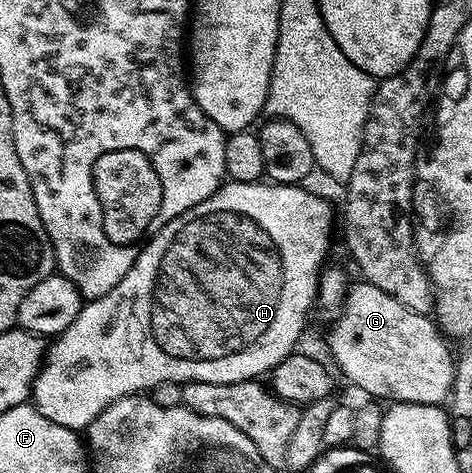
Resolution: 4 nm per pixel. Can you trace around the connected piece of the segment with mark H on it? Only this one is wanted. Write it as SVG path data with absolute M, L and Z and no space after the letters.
M228 180L226 183L219 186L217 192L209 199L205 200L196 208L190 216L186 219L180 220L174 228L168 227L163 230L162 233L158 233L157 236L151 238L148 241L147 246L139 253L139 258L135 260L135 266L127 272L125 279L121 279L121 283L116 287L109 295L99 298L97 301L93 301L82 306L80 314L77 315L77 319L71 326L59 336L54 338L53 343L55 346L48 348L45 353L45 360L42 369L39 371L39 376L35 378L33 386L33 404L38 409L41 415L45 415L45 419L49 419L53 423L60 425L65 429L72 429L74 431L83 431L88 427L95 424L99 420L104 411L110 407L115 401L120 401L122 397L133 397L136 395L146 394L148 391L154 391L157 386L163 386L167 384L200 384L200 385L225 385L230 386L237 384L235 377L241 377L244 381L252 379L262 378L264 375L270 374L271 370L275 369L286 357L290 357L292 353L296 352L297 346L295 345L299 341L299 336L303 333L303 328L307 325L307 312L311 308L316 308L317 298L319 296L319 274L323 272L325 268L325 262L323 260L327 257L327 248L331 245L331 205L323 197L318 197L315 193L310 193L307 187L303 185L277 185L274 183L260 183L254 181L253 183L241 183L240 181Z

